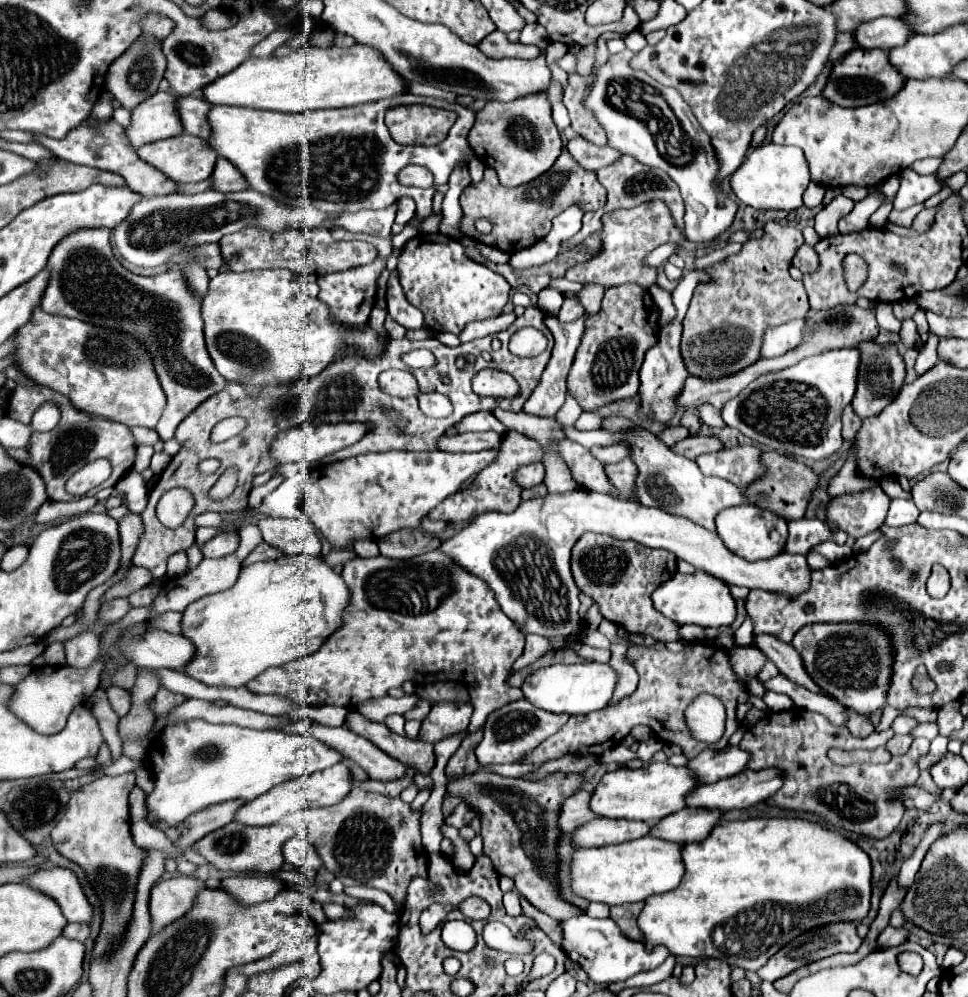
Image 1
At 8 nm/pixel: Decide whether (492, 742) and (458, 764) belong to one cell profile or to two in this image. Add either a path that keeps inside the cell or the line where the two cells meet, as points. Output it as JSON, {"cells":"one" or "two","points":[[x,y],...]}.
{"cells":"two","points":[[480,768],[479,762],[476,758],[475,749],[477,748],[477,745],[479,745],[479,743],[483,740],[484,726]]}

